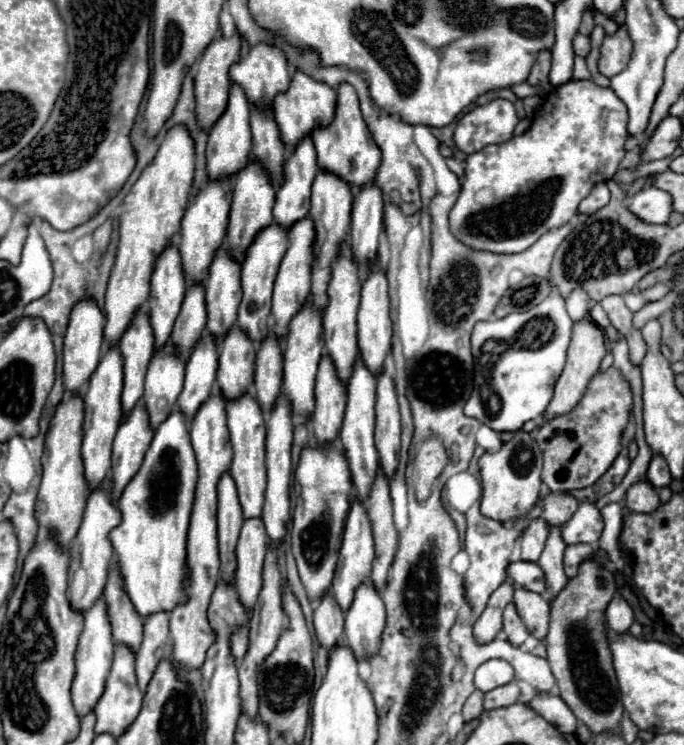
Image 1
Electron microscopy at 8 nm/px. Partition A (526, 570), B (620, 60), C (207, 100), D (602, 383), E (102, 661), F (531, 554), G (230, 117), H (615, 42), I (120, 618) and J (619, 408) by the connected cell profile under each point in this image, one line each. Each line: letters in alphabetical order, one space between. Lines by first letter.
A
B H
C
D J
E
F
G
I

